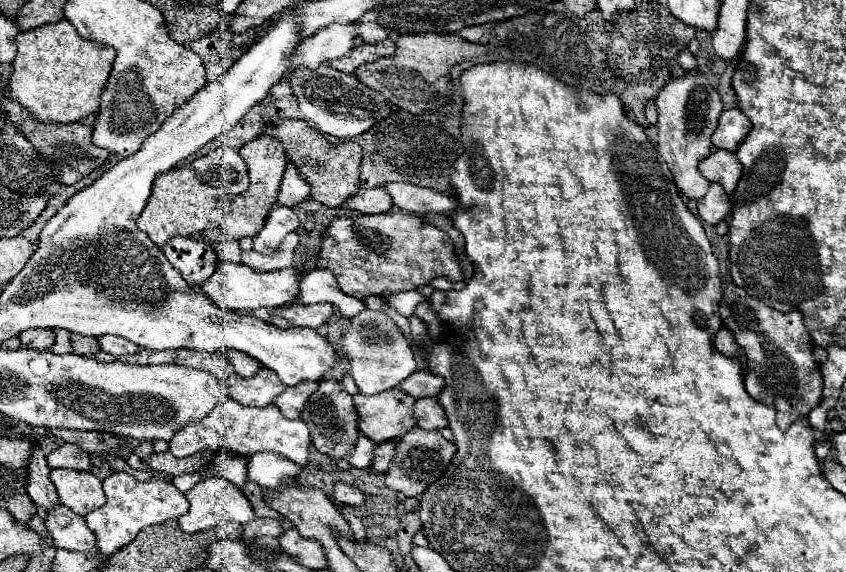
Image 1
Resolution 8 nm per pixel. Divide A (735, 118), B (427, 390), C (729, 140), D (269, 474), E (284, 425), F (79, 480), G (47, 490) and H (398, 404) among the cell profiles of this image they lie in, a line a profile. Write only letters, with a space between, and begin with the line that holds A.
A C
B
D
E
F
G
H

